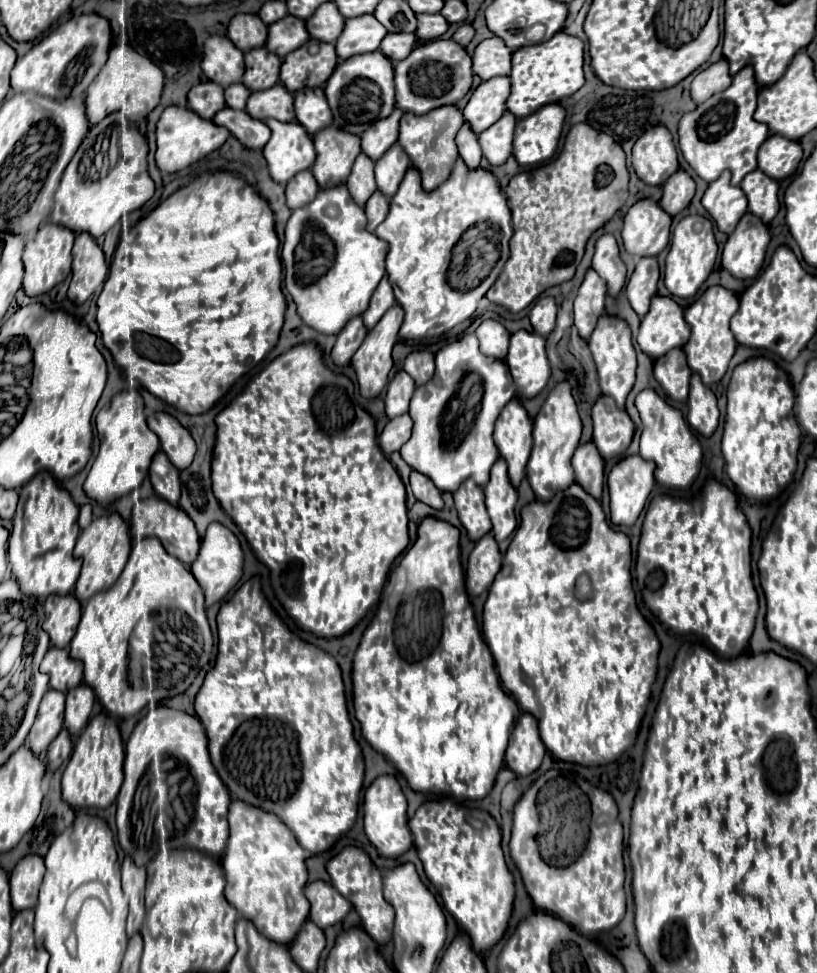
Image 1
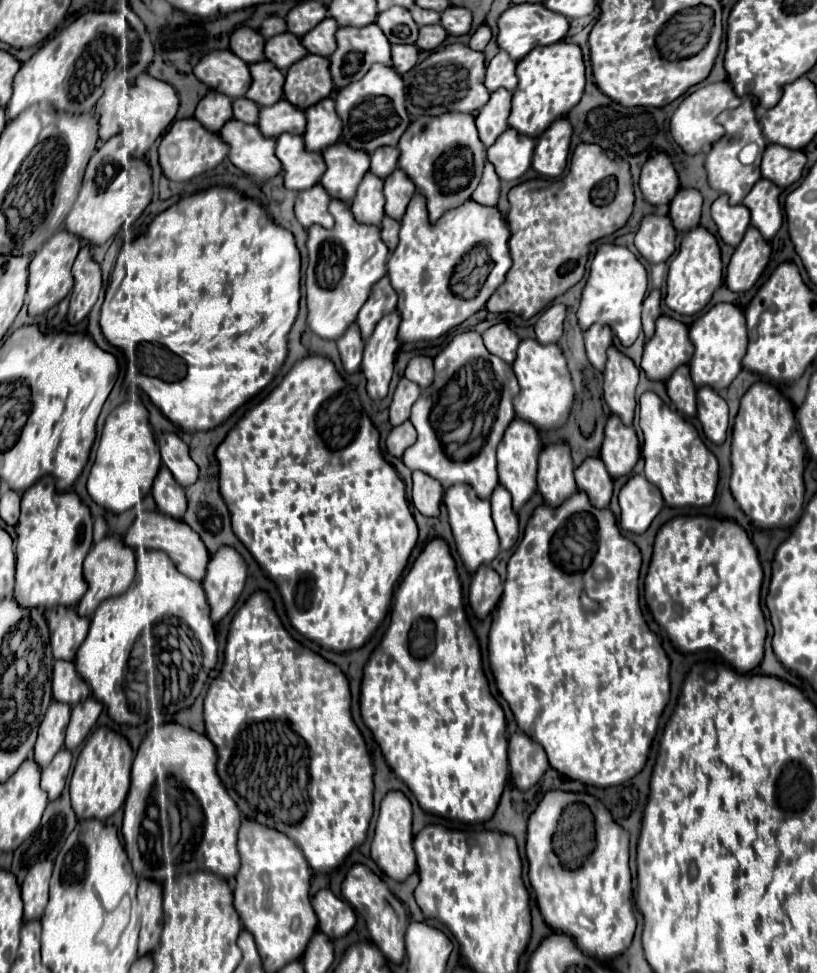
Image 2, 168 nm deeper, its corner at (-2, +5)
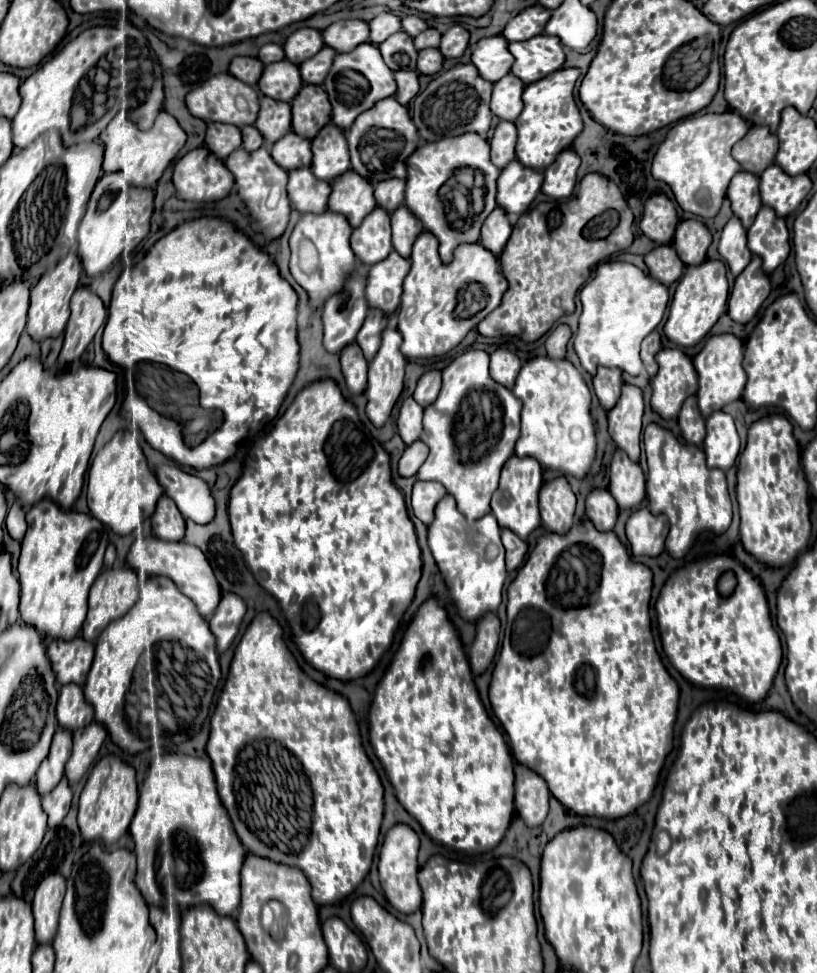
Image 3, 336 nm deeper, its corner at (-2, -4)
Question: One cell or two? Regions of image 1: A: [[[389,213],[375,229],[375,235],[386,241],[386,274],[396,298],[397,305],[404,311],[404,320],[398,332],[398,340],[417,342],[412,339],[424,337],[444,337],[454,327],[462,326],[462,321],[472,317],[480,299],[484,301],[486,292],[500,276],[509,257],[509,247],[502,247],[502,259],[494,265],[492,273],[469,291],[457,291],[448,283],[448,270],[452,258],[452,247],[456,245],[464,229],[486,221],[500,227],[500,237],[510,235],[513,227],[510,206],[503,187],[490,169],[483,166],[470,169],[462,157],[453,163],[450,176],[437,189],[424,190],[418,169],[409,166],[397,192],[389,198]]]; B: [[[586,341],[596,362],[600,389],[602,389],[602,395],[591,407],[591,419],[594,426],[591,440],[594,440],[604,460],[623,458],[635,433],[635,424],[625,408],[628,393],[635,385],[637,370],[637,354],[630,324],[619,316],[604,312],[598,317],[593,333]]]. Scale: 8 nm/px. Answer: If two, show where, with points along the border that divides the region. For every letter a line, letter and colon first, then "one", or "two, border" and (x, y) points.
A: one
B: two, border (602, 394), (610, 396), (619, 407), (624, 408)

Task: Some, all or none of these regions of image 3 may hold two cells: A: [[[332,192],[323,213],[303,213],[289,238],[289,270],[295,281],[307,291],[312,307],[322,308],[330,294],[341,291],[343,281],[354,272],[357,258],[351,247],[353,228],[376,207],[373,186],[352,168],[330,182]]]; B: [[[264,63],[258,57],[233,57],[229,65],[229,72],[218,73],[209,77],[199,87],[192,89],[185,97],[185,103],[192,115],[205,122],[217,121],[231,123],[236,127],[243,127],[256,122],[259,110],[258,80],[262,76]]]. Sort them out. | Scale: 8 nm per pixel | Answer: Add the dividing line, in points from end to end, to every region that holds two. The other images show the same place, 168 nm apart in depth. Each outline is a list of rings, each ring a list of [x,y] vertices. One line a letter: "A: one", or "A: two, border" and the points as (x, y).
A: two, border (327, 208), (333, 212), (338, 212), (353, 227)
B: two, border (228, 72), (242, 80), (256, 87)

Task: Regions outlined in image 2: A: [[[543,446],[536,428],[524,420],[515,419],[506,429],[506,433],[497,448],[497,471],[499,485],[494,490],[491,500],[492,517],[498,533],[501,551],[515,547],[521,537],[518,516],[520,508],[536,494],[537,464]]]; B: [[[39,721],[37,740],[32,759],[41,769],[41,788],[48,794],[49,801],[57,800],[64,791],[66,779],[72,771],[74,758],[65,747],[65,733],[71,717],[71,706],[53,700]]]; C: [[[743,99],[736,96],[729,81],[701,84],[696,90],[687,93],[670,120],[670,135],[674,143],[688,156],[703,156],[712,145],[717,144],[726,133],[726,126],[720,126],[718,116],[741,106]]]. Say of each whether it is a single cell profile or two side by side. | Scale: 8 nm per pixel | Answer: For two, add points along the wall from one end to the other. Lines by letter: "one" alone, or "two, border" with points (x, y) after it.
A: two, border (498, 485), (501, 485), (510, 495), (512, 508), (516, 512)
B: two, border (64, 747), (53, 756), (46, 767), (41, 769)
C: one

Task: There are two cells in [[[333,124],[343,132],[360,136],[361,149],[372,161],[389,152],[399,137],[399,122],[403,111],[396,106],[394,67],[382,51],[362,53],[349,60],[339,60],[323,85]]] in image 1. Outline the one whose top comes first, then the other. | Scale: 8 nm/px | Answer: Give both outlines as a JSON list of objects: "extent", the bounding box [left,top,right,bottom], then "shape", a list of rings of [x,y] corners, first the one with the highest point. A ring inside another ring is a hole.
[{"extent":[323,50,396,136],"shape":[[[380,50],[358,54],[349,60],[339,60],[323,88],[333,124],[354,136],[361,136],[373,121],[390,116],[396,106],[393,62]]]},{"extent":[361,106,403,161],"shape":[[[394,106],[390,116],[383,120],[373,121],[366,132],[361,133],[361,149],[372,161],[376,161],[380,156],[385,156],[389,152],[394,142],[399,137],[399,122],[403,111]]]}]

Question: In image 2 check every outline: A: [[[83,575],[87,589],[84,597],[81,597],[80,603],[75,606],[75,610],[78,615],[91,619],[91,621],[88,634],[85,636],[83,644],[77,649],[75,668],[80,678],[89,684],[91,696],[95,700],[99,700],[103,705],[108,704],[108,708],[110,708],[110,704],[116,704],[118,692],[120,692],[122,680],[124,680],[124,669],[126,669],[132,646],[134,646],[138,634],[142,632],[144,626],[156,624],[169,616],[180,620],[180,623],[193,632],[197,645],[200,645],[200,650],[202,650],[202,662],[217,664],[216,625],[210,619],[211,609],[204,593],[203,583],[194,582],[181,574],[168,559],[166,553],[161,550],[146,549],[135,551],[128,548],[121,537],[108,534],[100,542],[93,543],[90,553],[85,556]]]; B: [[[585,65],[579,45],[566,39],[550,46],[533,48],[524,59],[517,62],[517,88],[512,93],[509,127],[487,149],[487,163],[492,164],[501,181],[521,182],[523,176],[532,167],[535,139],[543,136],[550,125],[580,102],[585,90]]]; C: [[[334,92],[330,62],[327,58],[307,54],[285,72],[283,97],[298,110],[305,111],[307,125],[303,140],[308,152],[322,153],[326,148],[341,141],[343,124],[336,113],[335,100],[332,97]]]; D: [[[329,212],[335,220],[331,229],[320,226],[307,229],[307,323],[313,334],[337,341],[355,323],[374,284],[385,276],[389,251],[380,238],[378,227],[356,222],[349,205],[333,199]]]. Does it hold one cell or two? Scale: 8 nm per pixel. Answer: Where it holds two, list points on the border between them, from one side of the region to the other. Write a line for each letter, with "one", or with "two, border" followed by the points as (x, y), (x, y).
A: two, border (135, 551), (135, 572), (130, 585), (119, 595), (108, 597), (92, 613), (91, 618)
B: two, border (509, 127), (515, 129), (520, 134), (534, 139)
C: two, border (331, 96), (324, 96), (305, 111)
D: one

